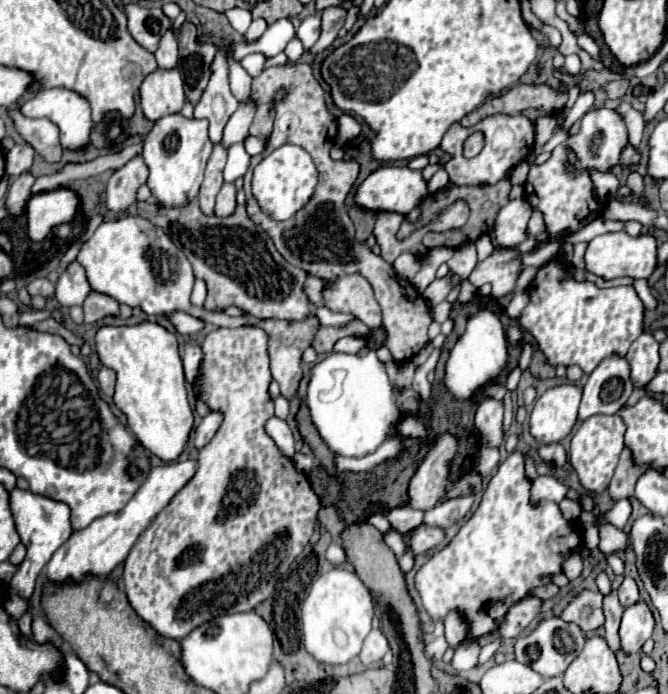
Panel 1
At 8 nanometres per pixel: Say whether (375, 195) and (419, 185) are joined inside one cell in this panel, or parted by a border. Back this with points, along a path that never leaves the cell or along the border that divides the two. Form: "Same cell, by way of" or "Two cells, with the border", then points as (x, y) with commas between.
Same cell, by way of (377, 191), (402, 181)

